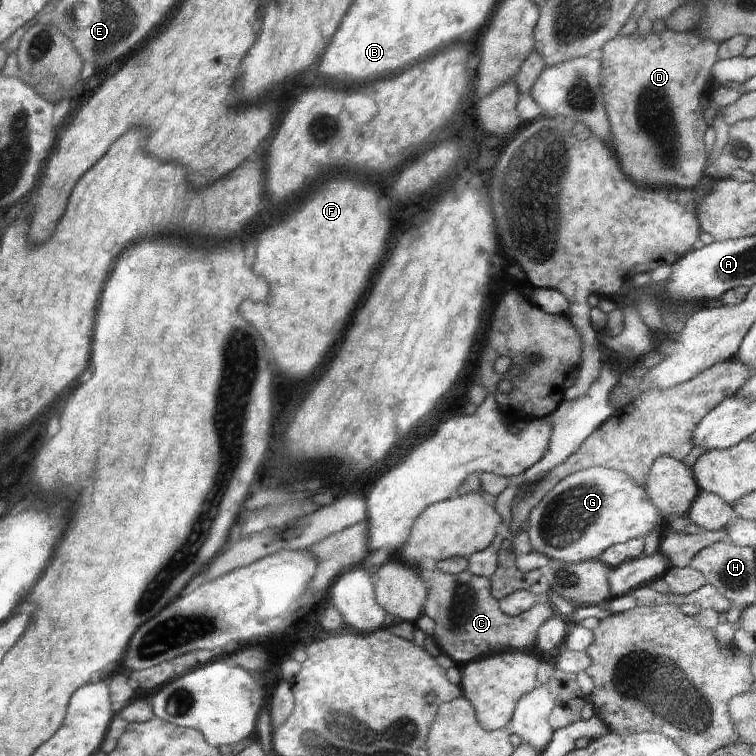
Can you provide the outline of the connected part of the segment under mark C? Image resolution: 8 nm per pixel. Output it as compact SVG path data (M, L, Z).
M422 570L420 577L428 584L428 600L425 602L424 614L432 618L435 622L433 639L443 654L447 654L461 667L472 660L482 659L488 654L494 652L504 652L504 650L528 650L528 646L534 644L538 628L554 614L549 602L536 604L528 612L521 612L517 615L506 614L501 608L499 600L496 600L491 594L491 580L478 576L466 570L460 574L446 574L436 570Z

